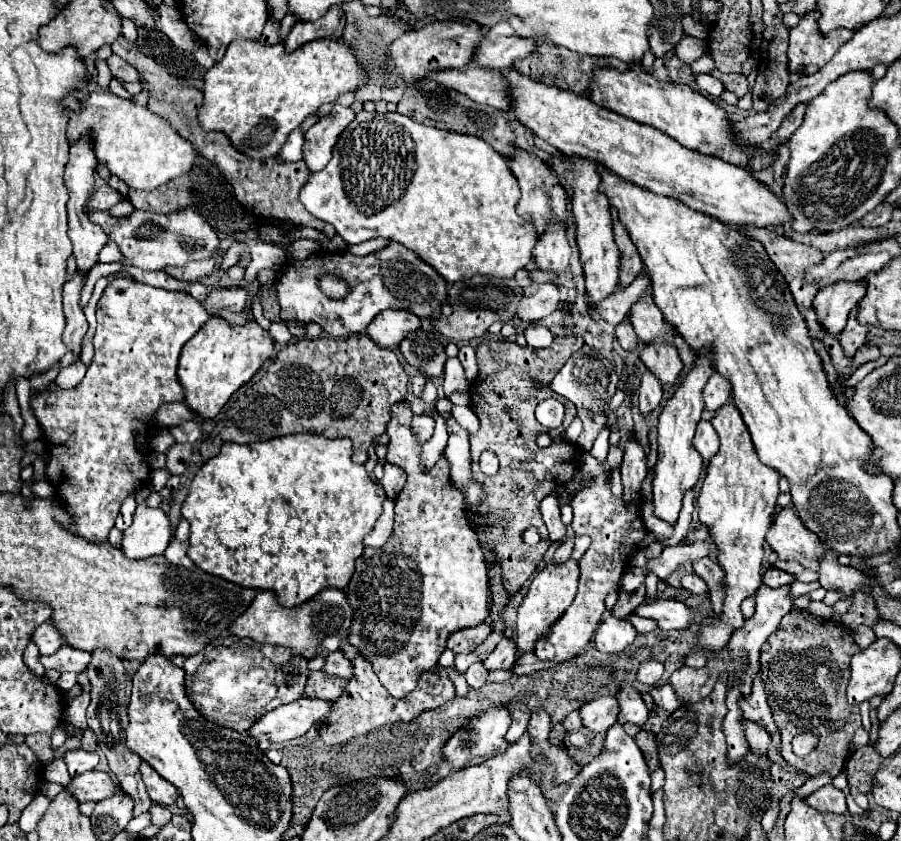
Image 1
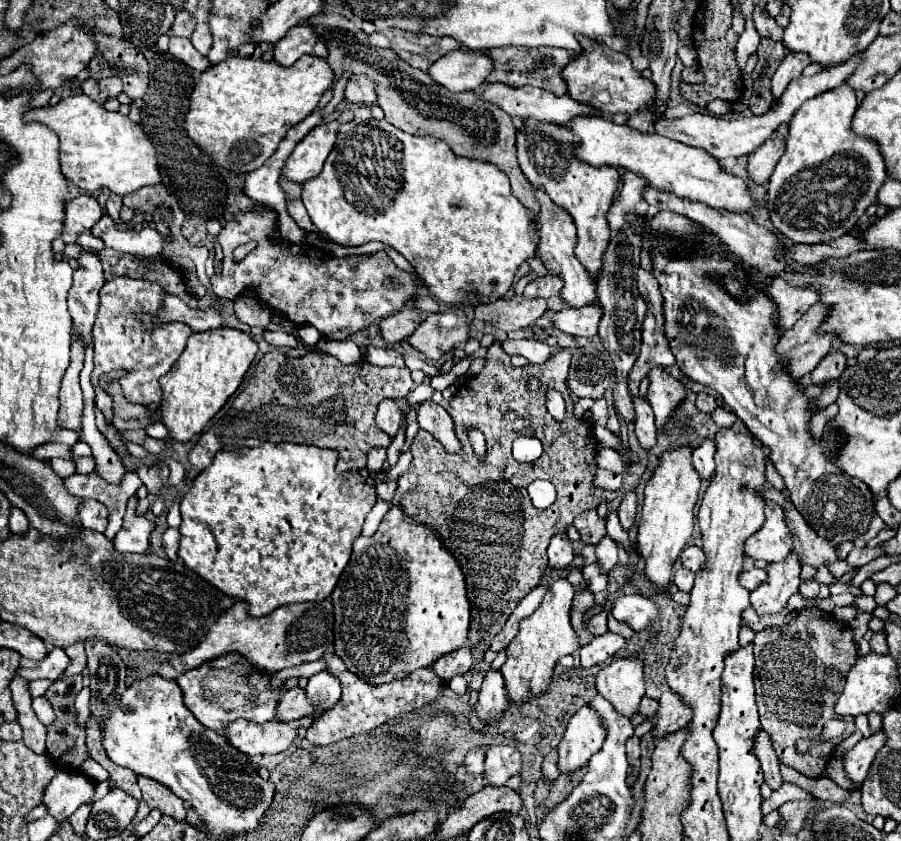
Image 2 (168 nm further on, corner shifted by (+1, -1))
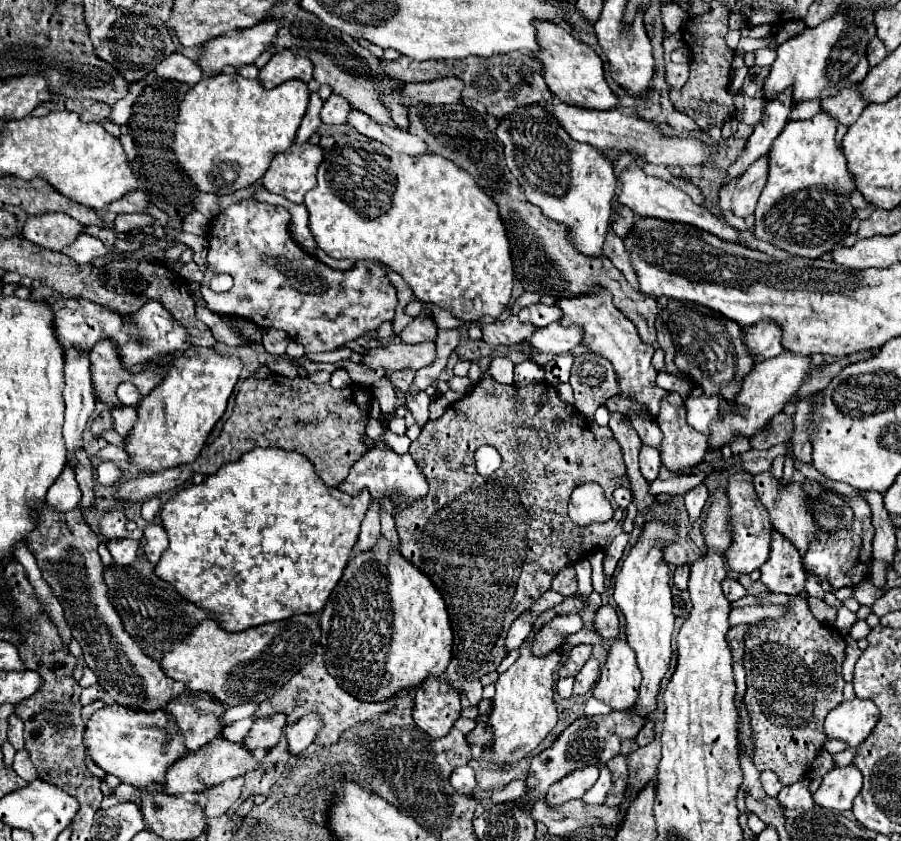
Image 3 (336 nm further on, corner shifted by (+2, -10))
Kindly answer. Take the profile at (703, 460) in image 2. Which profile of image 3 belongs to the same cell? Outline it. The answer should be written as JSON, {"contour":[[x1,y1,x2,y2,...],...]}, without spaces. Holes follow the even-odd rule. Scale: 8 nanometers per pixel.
{"contour":[[698,484,696,488,692,488,688,494,686,494,686,510,690,514,690,524,696,522,702,514,702,508,706,504,706,498,708,498,708,488,706,484]]}

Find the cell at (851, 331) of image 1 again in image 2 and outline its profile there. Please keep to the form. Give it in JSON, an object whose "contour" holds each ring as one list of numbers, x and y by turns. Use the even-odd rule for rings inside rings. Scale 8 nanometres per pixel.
{"contour":[[833,349,833,351,815,367,815,371,811,373,811,381,813,381,815,385,827,385,829,381,835,381,835,379,843,373,845,361,847,361,847,357,845,357,843,353,839,353,839,351]]}

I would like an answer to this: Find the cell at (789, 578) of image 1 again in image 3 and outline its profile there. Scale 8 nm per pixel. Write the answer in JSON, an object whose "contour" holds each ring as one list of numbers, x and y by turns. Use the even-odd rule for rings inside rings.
{"contour":[[730,578,726,582,722,582,722,590,724,590,724,594,730,602,740,600,740,598,746,596,746,588,738,580,730,580]]}

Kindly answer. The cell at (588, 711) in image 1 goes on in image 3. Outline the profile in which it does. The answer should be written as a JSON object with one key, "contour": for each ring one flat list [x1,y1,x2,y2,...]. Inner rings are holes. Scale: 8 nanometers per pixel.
{"contour":[[596,766,572,770,562,780,558,780,550,786,550,790,546,794,546,802,556,806,556,804,568,802,572,798,582,798,582,794,586,790,590,790,590,786,594,786,596,780,598,780,598,768]]}

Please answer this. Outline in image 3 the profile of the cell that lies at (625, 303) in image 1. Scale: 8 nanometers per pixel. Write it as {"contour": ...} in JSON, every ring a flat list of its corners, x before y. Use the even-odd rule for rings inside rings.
{"contour":[[552,322,550,326,538,328,530,344,540,354,568,354,578,350,584,344,584,330,580,326,562,326,560,322]]}

